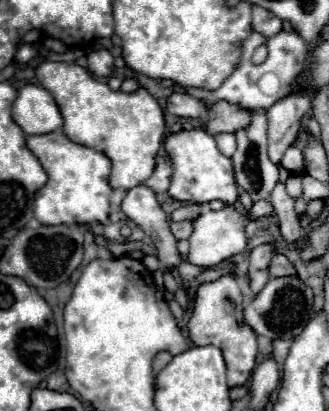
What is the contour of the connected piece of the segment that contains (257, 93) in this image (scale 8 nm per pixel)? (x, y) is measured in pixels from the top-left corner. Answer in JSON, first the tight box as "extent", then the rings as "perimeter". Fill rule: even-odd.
{"extent":[184,30,308,110],"perimeter":[[[282,30],[280,34],[266,38],[258,32],[252,32],[246,40],[242,40],[240,44],[242,54],[240,54],[240,62],[236,64],[236,68],[232,70],[232,74],[222,82],[222,86],[218,90],[202,90],[202,88],[184,88],[184,92],[188,92],[194,98],[200,98],[204,102],[216,102],[216,100],[228,100],[228,102],[236,102],[242,108],[248,110],[268,110],[274,102],[278,102],[282,96],[288,94],[288,90],[292,88],[294,78],[304,70],[306,66],[306,52],[308,46],[304,44],[304,40],[298,36],[298,32],[286,32]],[[258,46],[266,46],[268,48],[268,58],[264,64],[254,66],[250,62],[252,52]],[[264,74],[270,74],[270,78],[262,78]]]}

